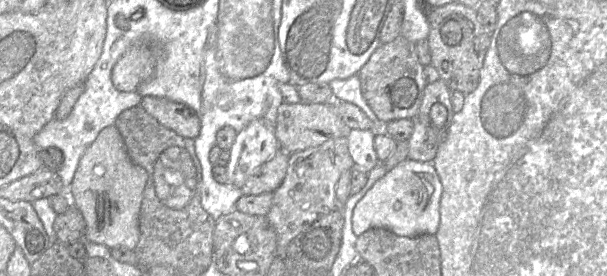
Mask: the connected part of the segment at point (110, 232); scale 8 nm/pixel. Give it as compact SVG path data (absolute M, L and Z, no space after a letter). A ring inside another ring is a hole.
M114 125L103 128L82 155L67 189L84 218L84 239L110 249L135 249L140 237L140 209L146 182L147 171L132 162L118 129Z

